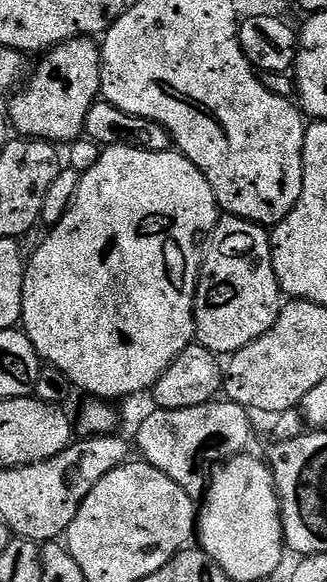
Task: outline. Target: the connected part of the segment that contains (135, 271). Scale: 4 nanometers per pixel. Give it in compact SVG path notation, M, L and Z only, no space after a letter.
M106 147L101 150L98 162L94 164L94 169L83 172L80 177L80 184L76 190L76 195L72 198L72 203L68 206L68 211L59 221L51 228L52 231L40 243L40 248L27 260L24 269L24 288L22 289L22 317L20 318L22 330L27 335L28 340L34 345L34 349L40 354L41 360L49 367L62 369L66 377L70 377L73 388L85 391L85 396L103 399L105 401L117 401L124 399L127 395L136 395L139 391L151 392L155 388L156 382L160 380L160 375L174 360L184 352L187 347L193 346L196 337L196 282L200 279L200 265L202 262L202 246L204 235L211 236L215 232L218 222L218 208L214 189L210 189L210 181L195 167L185 155L180 154L175 149L161 149L159 151L144 151L140 147Z

